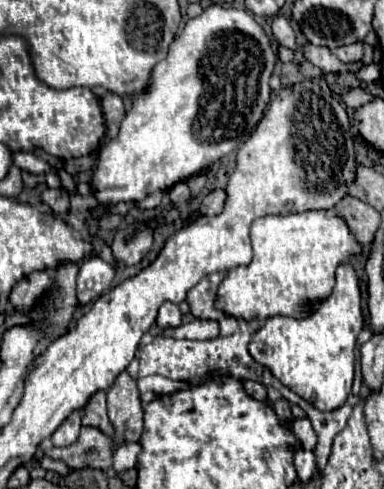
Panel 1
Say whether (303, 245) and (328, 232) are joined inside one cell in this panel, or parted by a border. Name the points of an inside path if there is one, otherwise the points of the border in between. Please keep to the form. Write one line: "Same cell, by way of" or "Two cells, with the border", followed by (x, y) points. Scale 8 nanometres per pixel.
Same cell, by way of (313, 235)

